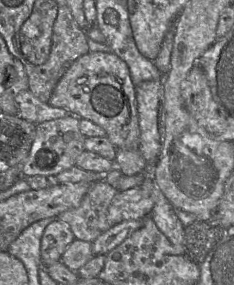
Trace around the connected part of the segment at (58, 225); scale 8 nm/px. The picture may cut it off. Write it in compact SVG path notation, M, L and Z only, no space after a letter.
M55 219L46 226L41 238L41 267L60 261L62 254L75 237L70 227Z

